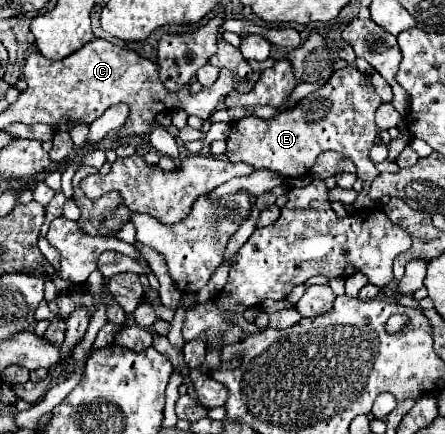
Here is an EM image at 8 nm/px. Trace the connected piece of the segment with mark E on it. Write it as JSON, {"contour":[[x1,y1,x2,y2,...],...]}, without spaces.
{"contour":[[348,65,338,69,326,85,298,101,292,109,282,111,272,119,244,117,232,123,224,157,232,163,244,161,256,169,274,171,284,179,296,179,312,169,320,153,332,149,352,159,358,169,356,175,362,181,374,181,378,169,370,159,370,149,378,135,374,115,380,103,382,101,376,95,370,77,360,73,354,65]]}

